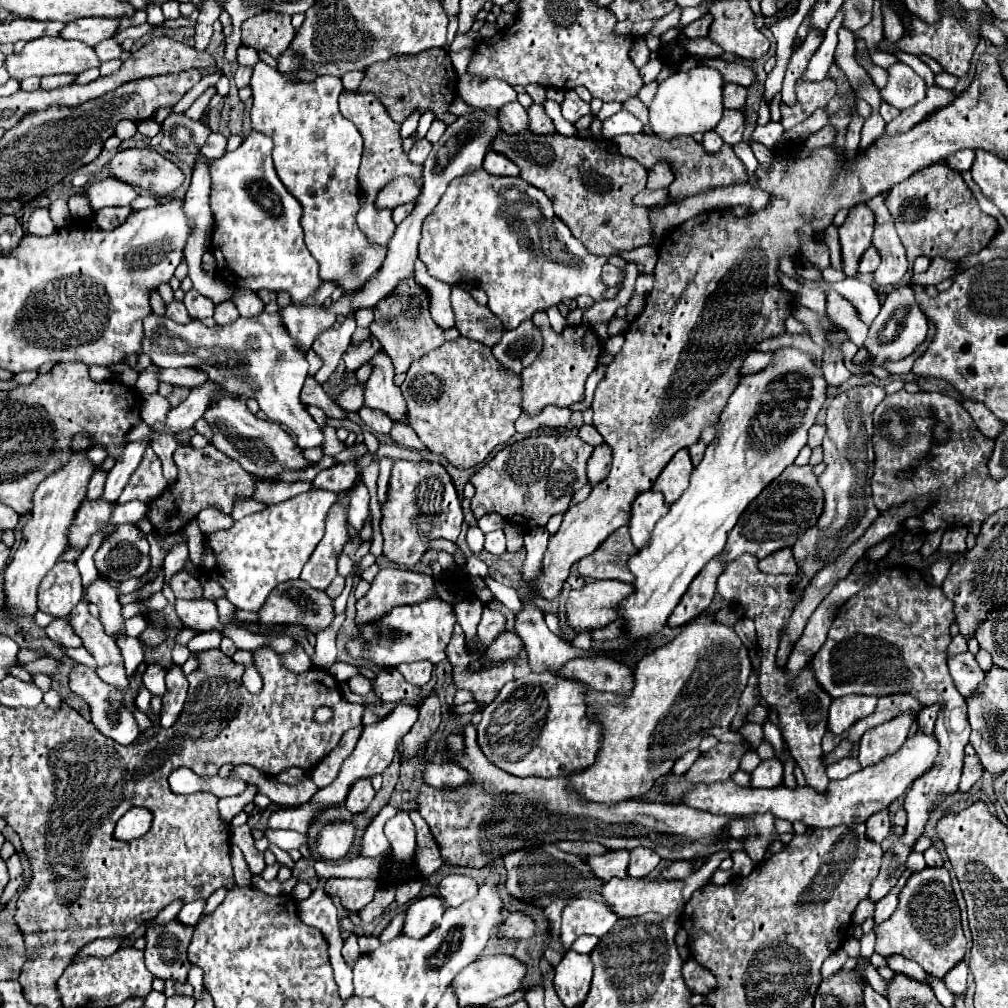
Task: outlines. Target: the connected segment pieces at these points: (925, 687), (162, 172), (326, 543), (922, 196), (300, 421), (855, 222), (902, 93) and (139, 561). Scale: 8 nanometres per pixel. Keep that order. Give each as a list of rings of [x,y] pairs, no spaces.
[[[887,567],[881,569],[871,583],[867,583],[859,593],[849,597],[837,617],[833,619],[827,641],[823,647],[815,653],[813,657],[813,667],[815,667],[815,677],[819,683],[823,683],[825,691],[835,699],[841,695],[849,693],[859,693],[859,695],[895,695],[895,693],[907,693],[915,697],[923,705],[933,705],[939,703],[939,715],[935,723],[933,737],[939,743],[939,753],[935,757],[935,763],[929,771],[925,771],[907,791],[905,795],[905,811],[907,811],[907,827],[905,835],[895,841],[895,845],[889,847],[889,851],[883,855],[883,867],[871,885],[869,897],[879,901],[889,893],[889,889],[897,883],[899,875],[905,871],[905,861],[907,855],[911,853],[913,843],[921,837],[923,825],[927,821],[929,811],[935,807],[937,801],[941,801],[945,795],[951,795],[957,791],[959,781],[961,781],[961,769],[963,769],[963,759],[965,759],[965,745],[969,743],[969,721],[967,721],[967,705],[965,697],[955,689],[955,683],[947,671],[947,647],[951,643],[949,627],[955,621],[955,603],[943,595],[941,587],[929,585],[921,571],[907,569],[907,567]]]
[[[123,149],[109,163],[109,173],[157,197],[171,195],[183,185],[181,169],[153,149]]]
[[[345,491],[343,497],[339,497],[327,515],[327,531],[317,549],[313,551],[311,559],[305,563],[301,571],[301,579],[307,581],[315,589],[327,589],[337,573],[337,559],[343,551],[343,547],[349,543],[349,531],[347,531],[347,511],[349,511],[349,499],[351,491]]]
[[[933,163],[925,169],[919,169],[909,179],[893,185],[887,191],[885,205],[895,219],[897,235],[907,249],[909,263],[913,263],[919,255],[929,259],[961,259],[987,247],[997,231],[997,219],[979,209],[963,177],[951,171],[945,163]]]
[[[259,313],[255,317],[239,317],[235,323],[229,323],[225,327],[205,327],[201,321],[197,323],[187,323],[179,325],[167,317],[151,315],[145,323],[145,337],[143,337],[143,353],[151,357],[151,361],[157,367],[201,367],[209,373],[209,379],[221,381],[229,391],[241,393],[243,397],[255,397],[261,411],[271,419],[277,421],[285,427],[289,427],[295,433],[295,441],[299,437],[299,447],[309,449],[309,447],[321,447],[323,445],[323,433],[319,425],[313,421],[313,417],[307,413],[307,409],[299,401],[299,393],[303,387],[303,381],[307,377],[307,359],[305,353],[295,349],[295,341],[287,335],[287,329],[279,317],[279,313],[269,315],[269,313]]]
[[[853,205],[845,223],[839,227],[839,243],[843,257],[843,271],[847,277],[857,275],[857,263],[863,251],[871,245],[871,235],[875,227],[875,213],[865,205]]]
[[[895,63],[887,71],[889,71],[889,83],[885,89],[881,89],[883,101],[903,111],[923,99],[925,81],[909,65]]]
[[[119,525],[119,531],[95,553],[95,567],[113,581],[141,577],[151,567],[147,535],[135,525]]]

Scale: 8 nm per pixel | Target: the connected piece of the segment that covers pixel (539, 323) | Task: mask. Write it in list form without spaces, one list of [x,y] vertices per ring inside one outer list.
[[[537,311],[531,319],[543,335],[543,349],[537,359],[521,371],[521,399],[523,413],[535,417],[549,405],[569,407],[583,399],[585,381],[597,367],[599,357],[603,353],[603,345],[593,331],[589,333],[589,325],[567,325],[561,333],[557,333],[549,325],[547,311]]]

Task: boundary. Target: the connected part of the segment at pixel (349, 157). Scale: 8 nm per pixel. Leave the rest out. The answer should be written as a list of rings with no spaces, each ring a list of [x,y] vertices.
[[[259,61],[253,67],[253,107],[251,107],[251,125],[255,131],[267,135],[273,139],[273,163],[275,171],[285,183],[287,191],[303,205],[303,231],[305,231],[305,245],[311,251],[311,255],[319,263],[319,275],[323,281],[337,281],[339,287],[343,287],[345,293],[357,291],[371,273],[379,269],[379,263],[383,263],[383,255],[387,253],[387,247],[375,247],[367,243],[367,237],[359,231],[355,223],[357,207],[359,207],[359,161],[361,161],[361,149],[363,139],[355,125],[347,121],[339,110],[338,99],[343,93],[343,83],[339,77],[323,75],[317,77],[311,83],[289,83],[285,81],[273,67]]]

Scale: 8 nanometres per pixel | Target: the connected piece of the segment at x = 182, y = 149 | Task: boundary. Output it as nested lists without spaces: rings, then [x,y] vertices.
[[[175,113],[175,115],[171,115],[171,117],[167,117],[165,121],[163,121],[163,133],[165,133],[165,137],[163,137],[163,141],[161,141],[161,147],[165,149],[165,151],[169,151],[169,153],[191,153],[191,155],[197,155],[199,153],[199,149],[205,145],[205,141],[207,141],[207,137],[209,137],[209,127],[207,125],[203,125],[201,121],[191,121],[191,119],[187,119],[187,117],[183,117],[181,113]]]

